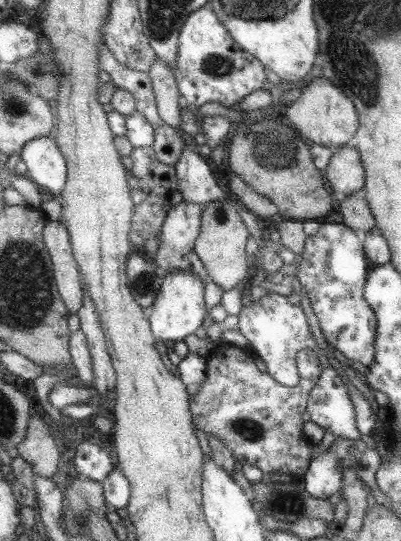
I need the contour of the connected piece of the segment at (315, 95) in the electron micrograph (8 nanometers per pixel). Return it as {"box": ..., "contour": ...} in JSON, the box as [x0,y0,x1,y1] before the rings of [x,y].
{"box":[286,75,361,151],"contour":[[[314,75],[303,84],[302,95],[288,107],[286,117],[312,144],[320,144],[333,151],[353,143],[361,125],[360,114],[353,100],[346,97],[338,87],[334,87],[332,82],[318,79]]]}

